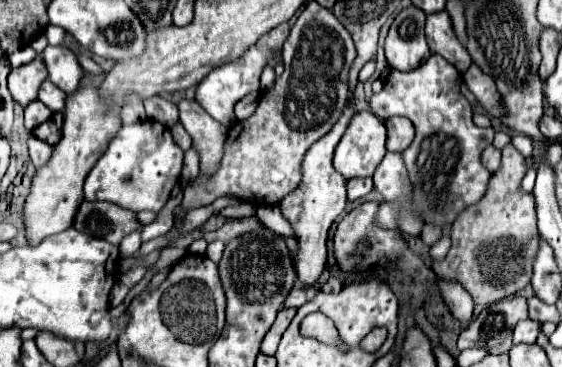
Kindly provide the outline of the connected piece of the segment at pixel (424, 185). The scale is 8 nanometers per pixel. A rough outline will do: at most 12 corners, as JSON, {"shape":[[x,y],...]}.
{"shape":[[440,55],[368,99],[416,129],[414,213],[438,227],[486,193],[460,73]]}

